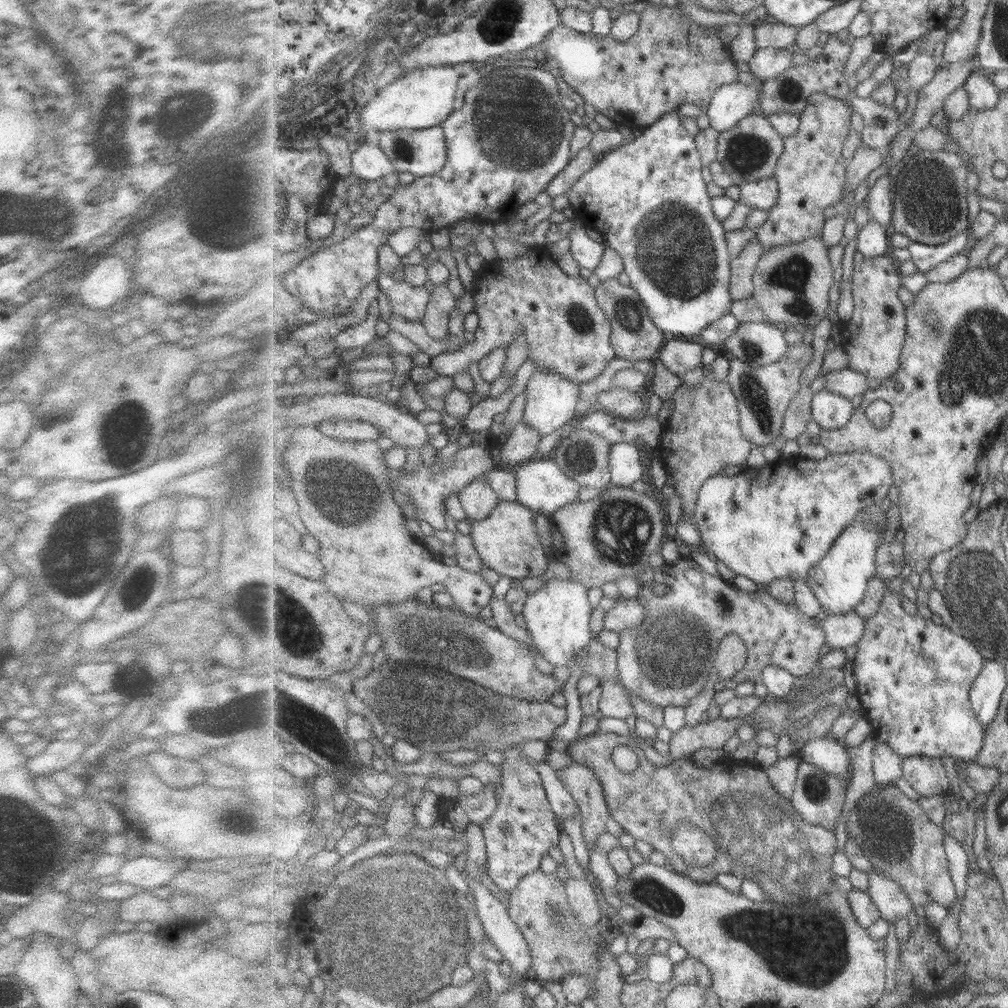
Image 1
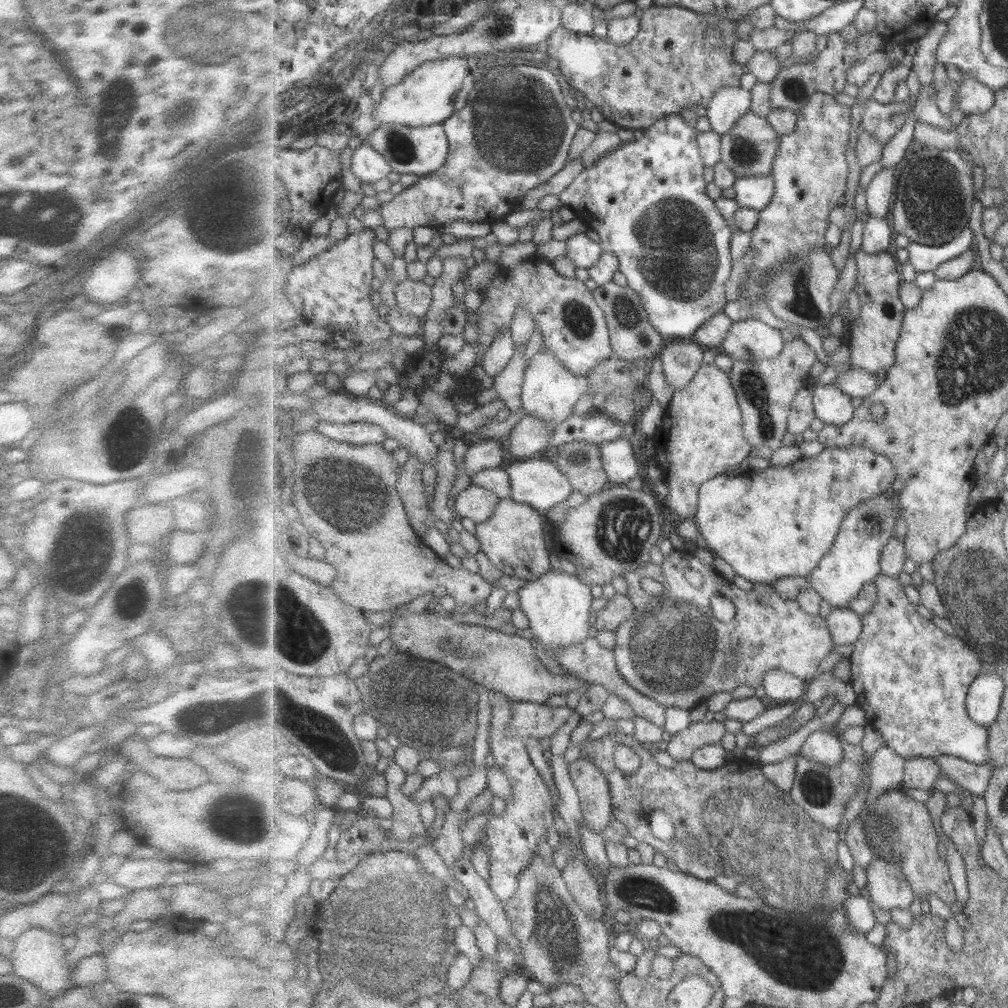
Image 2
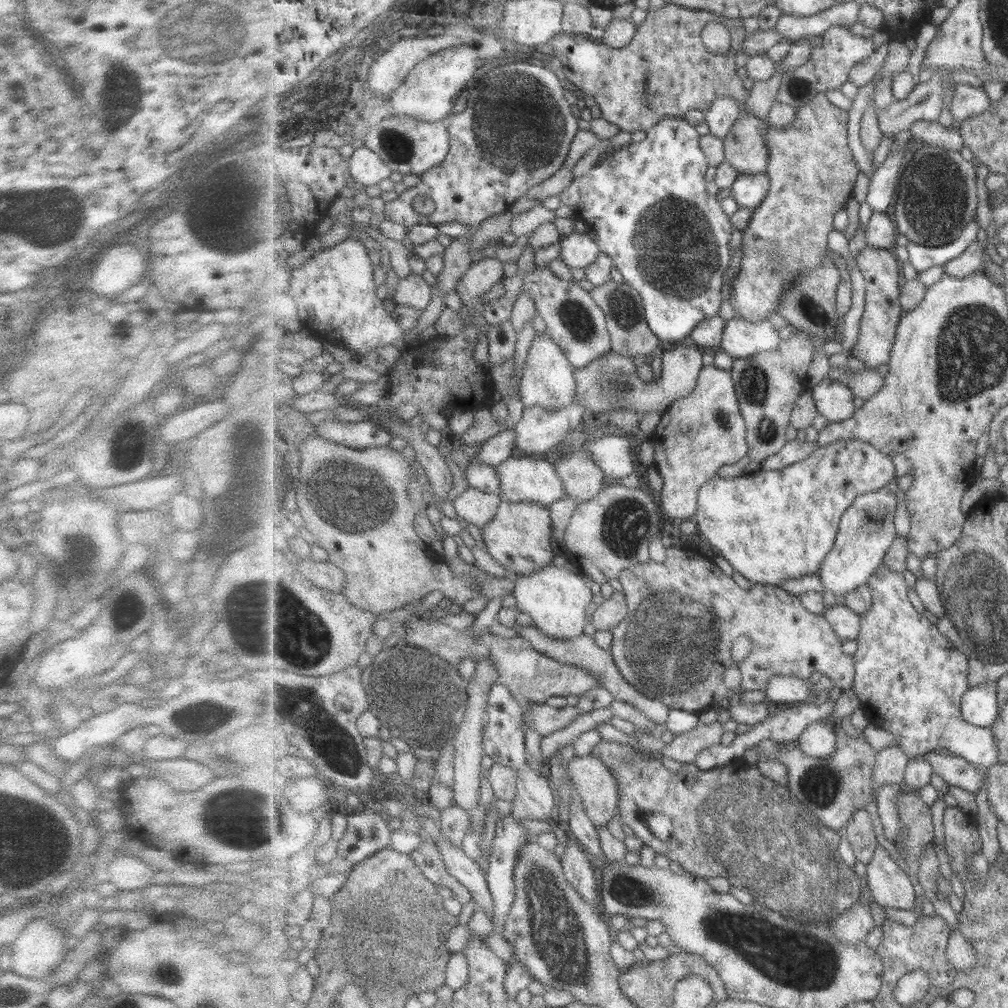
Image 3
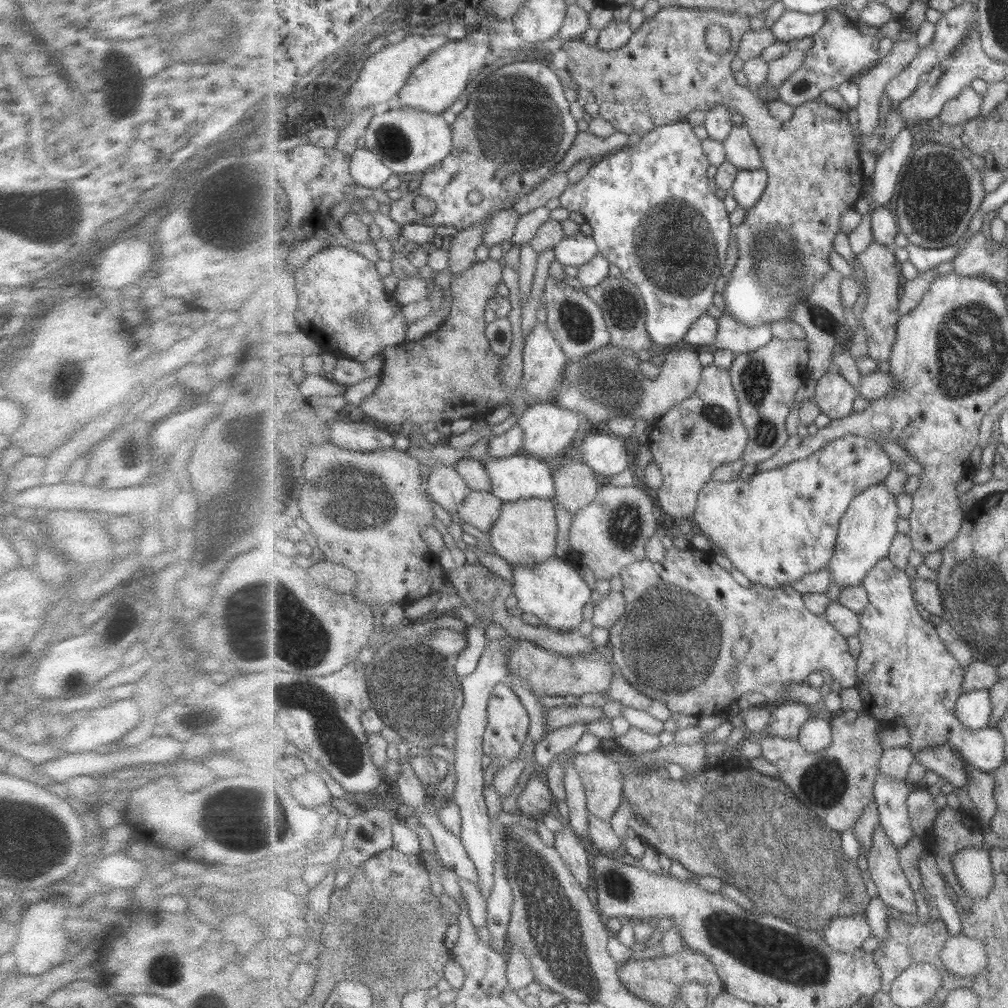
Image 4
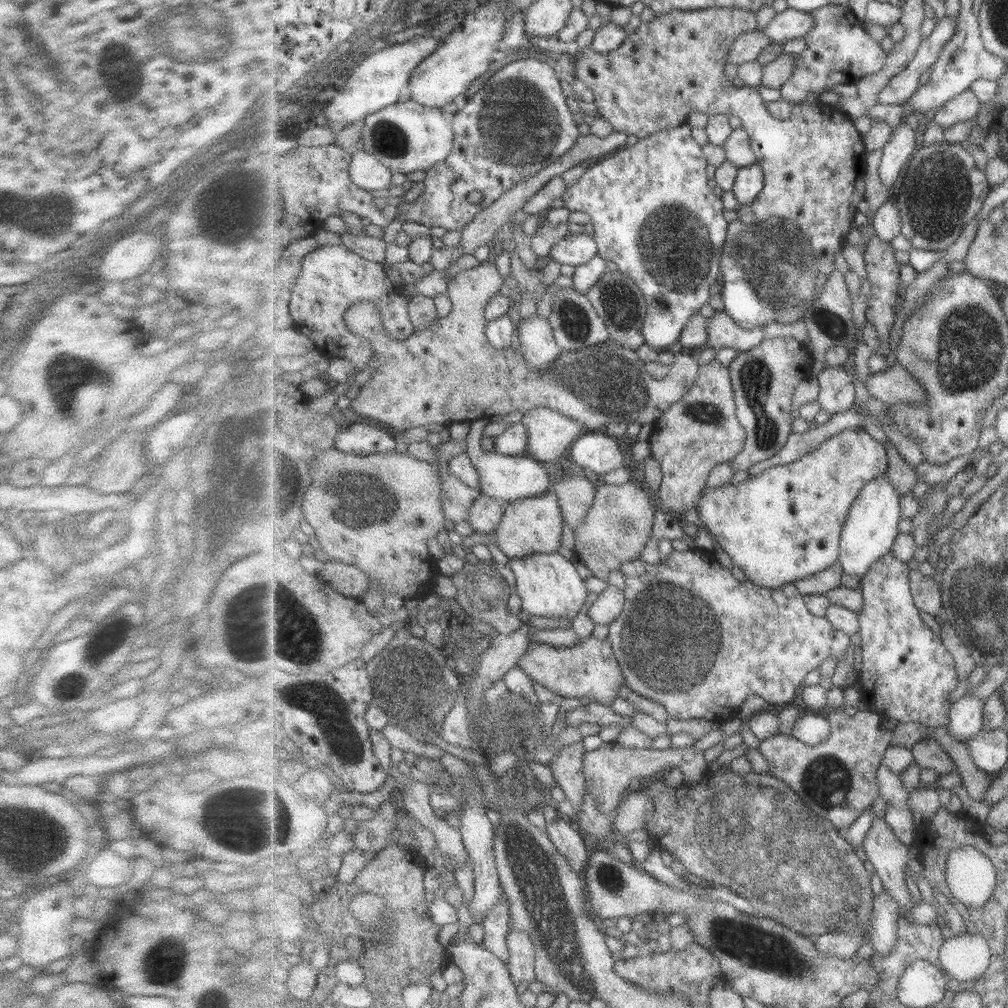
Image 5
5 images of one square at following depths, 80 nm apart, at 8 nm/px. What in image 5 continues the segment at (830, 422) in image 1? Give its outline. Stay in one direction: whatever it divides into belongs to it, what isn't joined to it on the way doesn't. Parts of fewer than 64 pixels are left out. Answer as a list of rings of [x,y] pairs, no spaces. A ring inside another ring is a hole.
[[[827,366],[817,380],[820,384],[820,396],[817,402],[824,412],[833,416],[852,409],[855,404],[855,386],[853,378],[847,374],[843,366]]]

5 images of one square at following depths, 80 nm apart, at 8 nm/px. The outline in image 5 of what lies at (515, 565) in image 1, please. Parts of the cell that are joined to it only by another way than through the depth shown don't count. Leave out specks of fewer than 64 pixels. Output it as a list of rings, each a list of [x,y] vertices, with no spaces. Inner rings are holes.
[[[553,490],[545,495],[508,502],[504,517],[495,530],[496,546],[509,560],[527,558],[532,554],[553,554],[560,549],[565,524],[558,496]]]

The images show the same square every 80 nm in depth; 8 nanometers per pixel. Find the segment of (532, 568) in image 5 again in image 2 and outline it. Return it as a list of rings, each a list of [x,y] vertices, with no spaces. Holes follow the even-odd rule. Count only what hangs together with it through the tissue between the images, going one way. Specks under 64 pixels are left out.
[[[551,570],[541,578],[529,580],[519,594],[520,610],[528,618],[532,634],[545,650],[562,650],[583,642],[589,636],[594,617],[591,604],[594,605],[595,599],[591,594],[591,586],[577,575]]]

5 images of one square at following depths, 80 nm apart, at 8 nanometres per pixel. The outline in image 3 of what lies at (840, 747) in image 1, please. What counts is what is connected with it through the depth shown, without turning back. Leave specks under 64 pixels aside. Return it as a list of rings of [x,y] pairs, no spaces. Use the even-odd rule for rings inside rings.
[[[820,721],[803,731],[797,745],[811,758],[829,758],[837,752],[838,741],[835,725]]]

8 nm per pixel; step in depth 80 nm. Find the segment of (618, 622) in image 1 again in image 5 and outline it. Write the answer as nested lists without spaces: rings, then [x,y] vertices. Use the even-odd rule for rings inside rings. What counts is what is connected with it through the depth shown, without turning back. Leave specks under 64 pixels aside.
[[[609,584],[586,611],[595,624],[605,626],[621,617],[625,604],[624,591]]]

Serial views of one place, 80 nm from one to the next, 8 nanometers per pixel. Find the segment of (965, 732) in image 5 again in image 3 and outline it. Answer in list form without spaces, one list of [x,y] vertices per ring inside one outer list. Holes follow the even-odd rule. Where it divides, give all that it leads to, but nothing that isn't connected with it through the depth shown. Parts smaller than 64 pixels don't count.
[[[997,683],[971,686],[962,698],[962,714],[975,726],[992,728],[1000,715]]]

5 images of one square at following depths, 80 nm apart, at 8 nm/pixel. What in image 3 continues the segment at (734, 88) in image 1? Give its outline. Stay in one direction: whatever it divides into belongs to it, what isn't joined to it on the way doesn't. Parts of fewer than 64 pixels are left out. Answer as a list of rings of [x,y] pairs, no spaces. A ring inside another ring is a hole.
[[[732,96],[716,98],[706,112],[706,123],[709,125],[710,134],[721,140],[725,139],[741,118],[743,111],[746,111],[744,106]]]

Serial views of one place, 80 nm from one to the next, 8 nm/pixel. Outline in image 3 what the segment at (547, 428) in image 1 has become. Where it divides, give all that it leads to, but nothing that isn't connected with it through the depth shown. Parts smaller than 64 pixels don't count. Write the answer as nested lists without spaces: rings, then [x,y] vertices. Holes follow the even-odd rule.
[[[547,332],[543,335],[536,335],[529,350],[519,385],[519,394],[526,408],[541,406],[549,411],[555,411],[577,402],[575,369],[569,363],[565,352],[557,343],[553,342]]]

